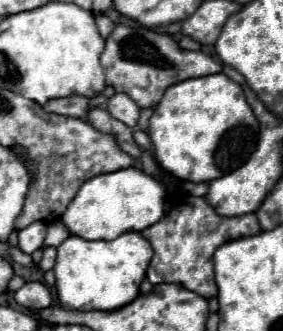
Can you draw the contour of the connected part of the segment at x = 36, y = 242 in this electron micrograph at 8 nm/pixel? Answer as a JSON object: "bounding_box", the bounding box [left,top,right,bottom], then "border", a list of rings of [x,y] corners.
{"bounding_box":[18,221,48,255],"border":[[[34,221],[28,227],[20,229],[18,231],[18,247],[20,247],[20,251],[30,255],[36,249],[42,249],[44,239],[46,239],[46,231],[48,231],[48,227],[46,227],[44,221]]]}

